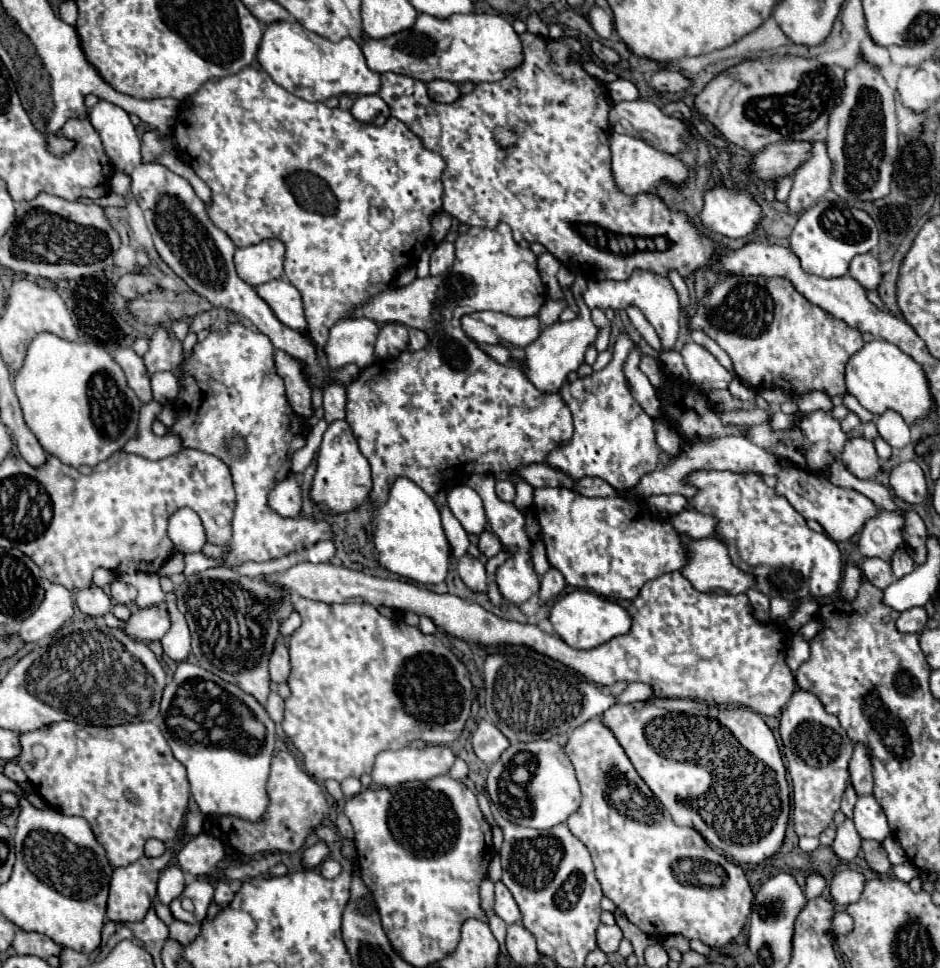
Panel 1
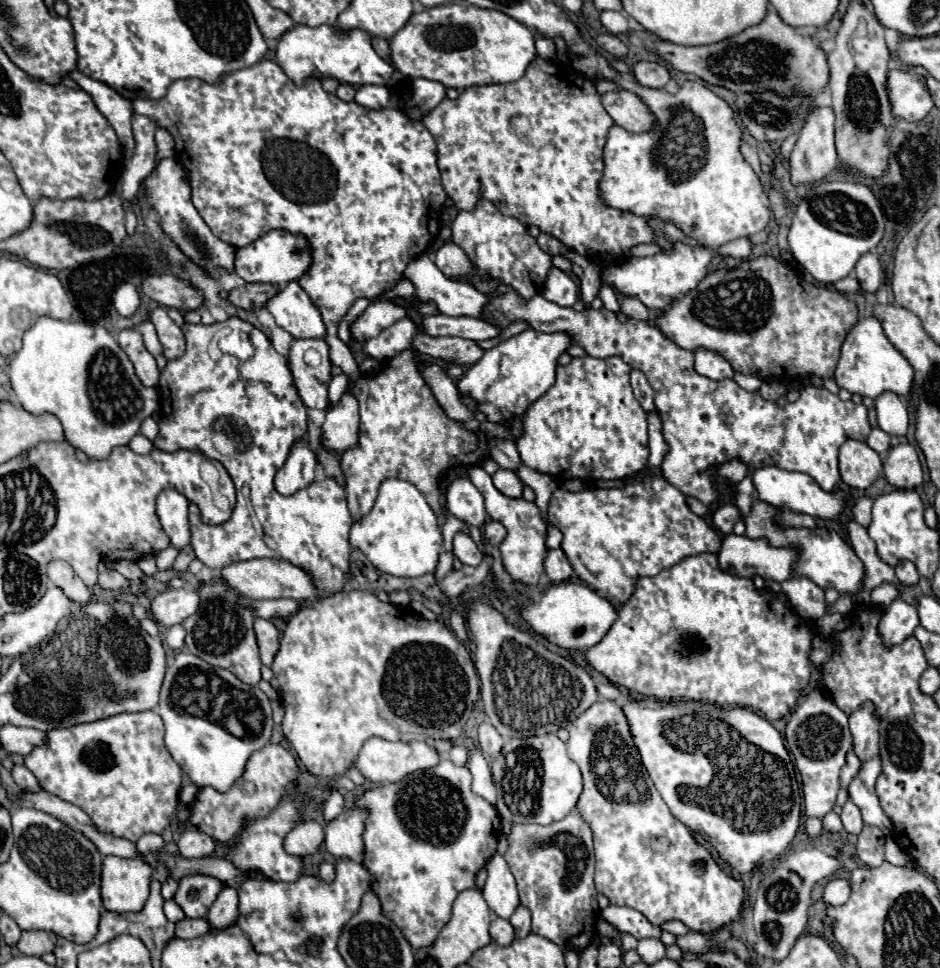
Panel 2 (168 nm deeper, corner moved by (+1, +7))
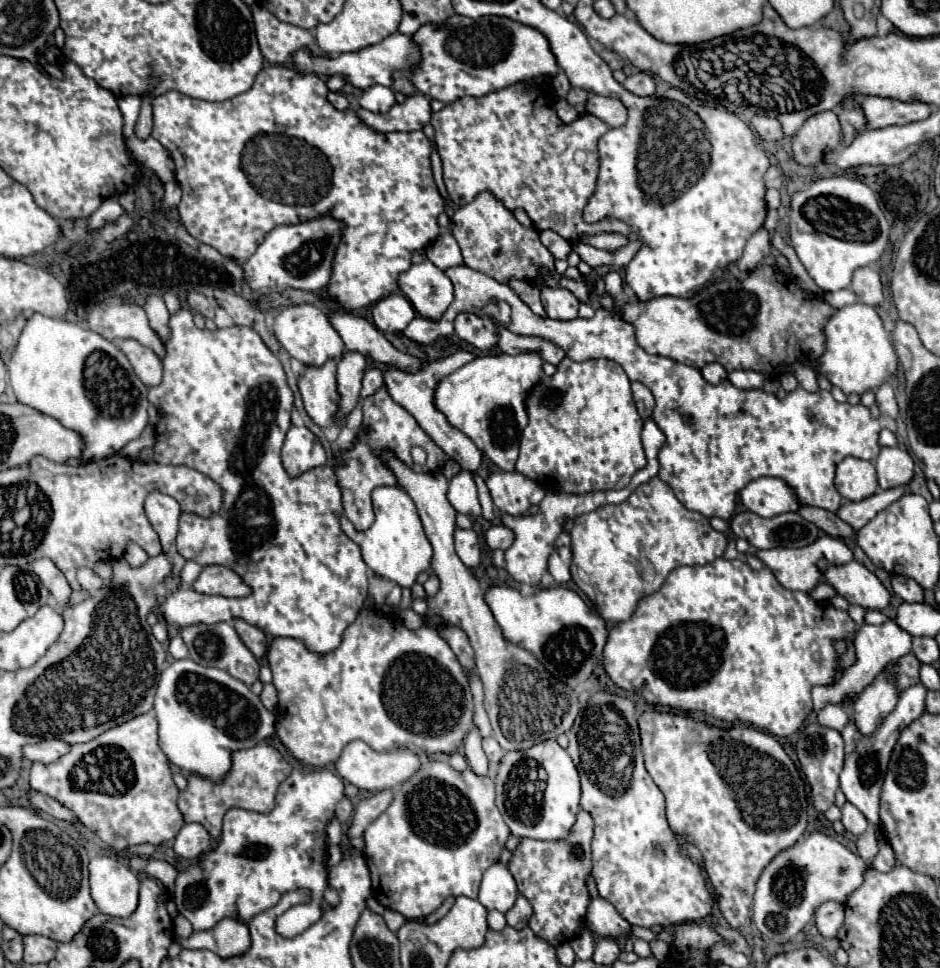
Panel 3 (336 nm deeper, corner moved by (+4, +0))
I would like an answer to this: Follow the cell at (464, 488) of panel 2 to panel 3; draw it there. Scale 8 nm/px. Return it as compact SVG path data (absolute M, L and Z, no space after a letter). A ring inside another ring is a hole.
M459 472L457 476L451 478L447 498L457 512L467 514L469 518L481 516L481 504L477 500L477 486L471 472Z

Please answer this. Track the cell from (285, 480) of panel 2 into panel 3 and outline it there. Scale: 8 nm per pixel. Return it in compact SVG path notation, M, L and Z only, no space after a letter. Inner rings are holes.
M291 426L283 444L281 460L291 476L299 476L315 466L325 464L325 448L307 426Z

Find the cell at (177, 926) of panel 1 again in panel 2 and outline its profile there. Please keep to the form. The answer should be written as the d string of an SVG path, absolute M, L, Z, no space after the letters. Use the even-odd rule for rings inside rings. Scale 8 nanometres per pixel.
M182 919L176 923L176 935L180 939L192 939L192 937L200 937L206 935L210 931L210 923L208 919Z

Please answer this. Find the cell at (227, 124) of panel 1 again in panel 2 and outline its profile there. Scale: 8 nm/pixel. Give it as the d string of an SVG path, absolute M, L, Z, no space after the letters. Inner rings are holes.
M262 59L248 69L238 69L238 71L226 73L224 77L220 77L220 81L216 81L216 85L208 85L206 81L196 81L196 79L180 79L170 85L168 93L162 99L158 99L158 101L134 99L132 105L134 105L134 113L150 117L156 125L168 129L170 135L174 137L174 153L176 153L176 157L180 157L180 163L184 165L184 169L188 173L188 181L192 187L192 203L218 239L230 243L232 247L244 247L272 229L284 229L284 231L306 237L306 241L310 243L310 249L312 249L312 265L308 267L308 273L304 273L304 277L300 277L298 283L308 293L308 297L312 297L312 303L316 305L316 309L320 309L322 321L326 325L324 341L330 347L330 361L334 365L338 365L350 377L350 381L358 379L360 369L358 369L348 345L342 339L338 339L338 325L340 325L342 317L350 311L350 307L354 305L356 299L366 297L366 299L374 301L380 297L380 293L384 289L390 289L398 279L402 279L406 265L414 257L422 255L440 231L438 213L440 213L442 203L446 201L446 191L440 183L440 171L436 165L436 141L430 135L430 131L422 125L422 121L408 117L404 111L400 111L396 107L364 109L354 101L346 103L346 101L338 99L336 95L326 93L318 79L308 79L306 85L296 87L284 75L284 71L276 65L276 61L270 61L270 59Z

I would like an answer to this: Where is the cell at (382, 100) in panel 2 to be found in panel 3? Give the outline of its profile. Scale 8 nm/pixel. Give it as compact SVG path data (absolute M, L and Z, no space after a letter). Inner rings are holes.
M371 86L363 92L363 96L359 98L359 104L369 110L369 112L387 112L393 104L397 104L395 100L395 92L387 86Z

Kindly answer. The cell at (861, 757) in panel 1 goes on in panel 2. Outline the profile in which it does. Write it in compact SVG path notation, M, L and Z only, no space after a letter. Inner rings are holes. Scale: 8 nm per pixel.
M862 705L850 715L850 731L854 737L854 753L864 763L868 757L878 757L878 719L872 705Z

